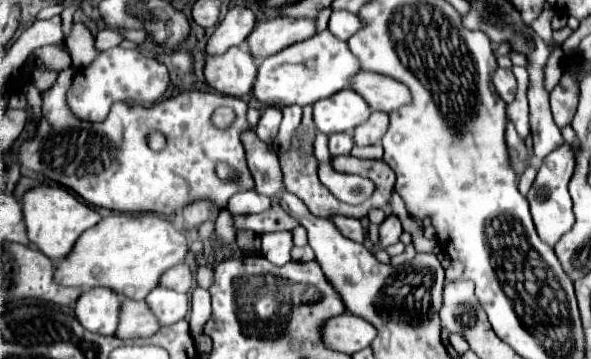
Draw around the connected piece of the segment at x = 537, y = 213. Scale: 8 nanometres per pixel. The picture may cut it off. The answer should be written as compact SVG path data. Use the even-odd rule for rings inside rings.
M568 143L560 145L556 151L552 151L548 157L542 159L542 165L538 169L536 181L530 187L526 199L530 203L530 213L534 219L534 225L538 229L538 235L544 243L556 245L564 233L568 233L574 227L574 213L572 213L572 199L568 195L568 181L574 173L574 151Z

